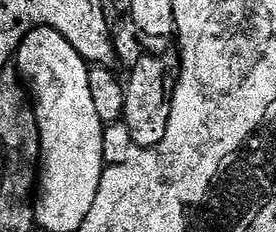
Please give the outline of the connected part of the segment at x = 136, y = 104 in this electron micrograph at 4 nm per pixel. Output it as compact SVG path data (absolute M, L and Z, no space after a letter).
M176 50L164 51L161 55L148 53L129 71L129 80L124 80L125 113L123 122L131 129L134 148L157 147L167 133L167 121L173 108L173 94L177 88L177 78L181 76L181 56Z

